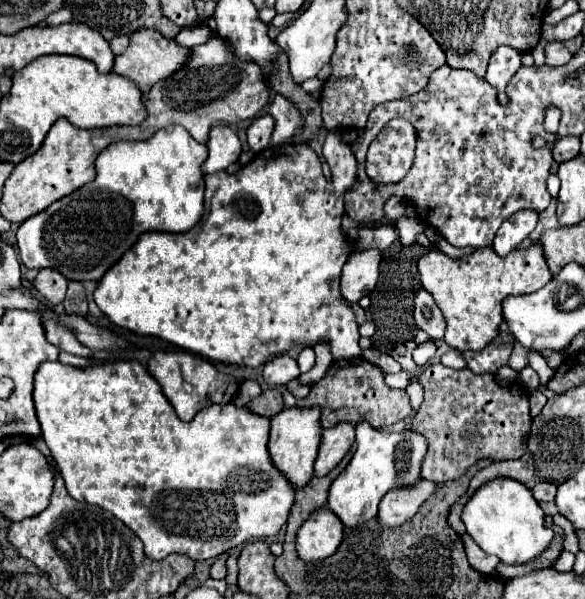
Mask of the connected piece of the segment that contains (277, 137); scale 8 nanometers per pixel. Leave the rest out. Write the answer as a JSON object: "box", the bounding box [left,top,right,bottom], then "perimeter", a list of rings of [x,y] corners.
{"box":[269,96,303,144],"perimeter":[[[275,96],[269,108],[269,114],[275,118],[275,130],[271,134],[273,144],[291,144],[297,140],[297,134],[303,130],[303,114],[299,108],[285,96]]]}

